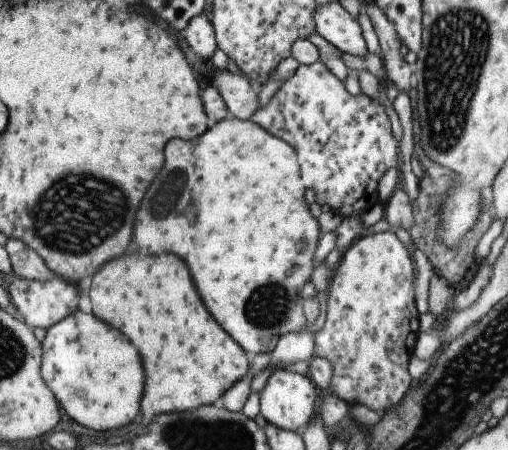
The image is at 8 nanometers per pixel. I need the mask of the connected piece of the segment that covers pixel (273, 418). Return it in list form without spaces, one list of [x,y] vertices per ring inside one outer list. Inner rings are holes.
[[[284,368],[276,370],[260,391],[260,411],[266,421],[276,424],[285,430],[298,431],[312,419],[316,411],[316,399],[320,395],[320,389],[310,375],[296,373],[296,370]]]

